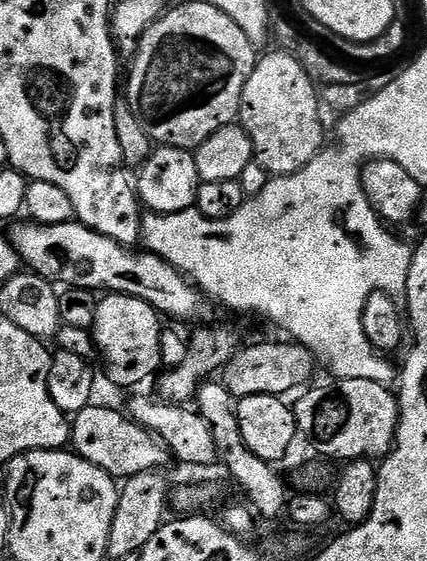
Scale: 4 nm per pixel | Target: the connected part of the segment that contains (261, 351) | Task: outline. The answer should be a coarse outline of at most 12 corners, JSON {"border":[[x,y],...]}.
{"border":[[304,345],[240,347],[221,370],[232,398],[283,397],[317,370]]}

